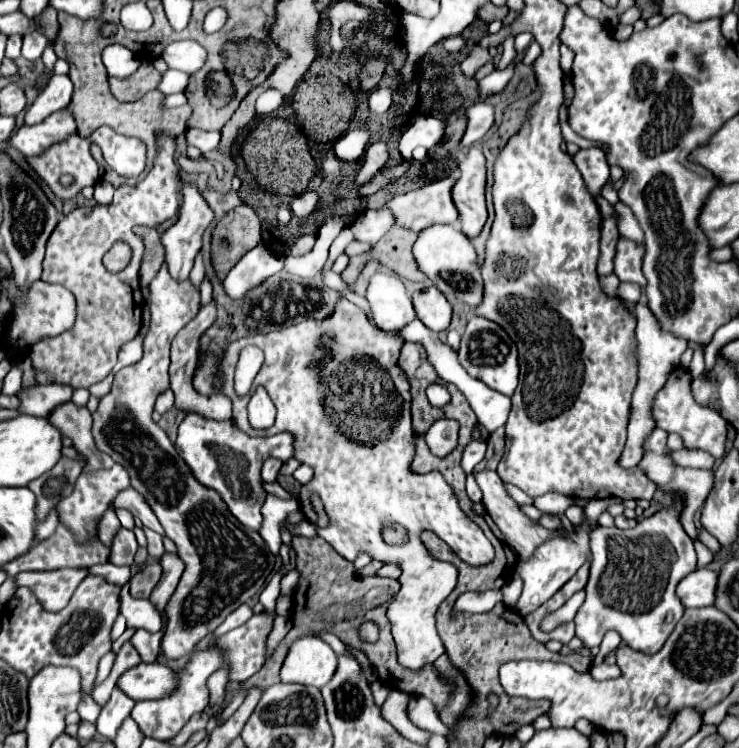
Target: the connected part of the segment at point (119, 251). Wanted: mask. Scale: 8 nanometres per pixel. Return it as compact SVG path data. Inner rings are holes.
M126 243L115 244L103 257L104 266L113 273L118 273L130 262L131 248Z

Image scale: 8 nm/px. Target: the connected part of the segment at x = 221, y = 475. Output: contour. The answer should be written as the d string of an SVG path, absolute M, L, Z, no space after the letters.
M188 414L178 426L176 450L178 450L180 458L184 458L188 468L192 468L192 476L196 476L202 486L216 490L220 494L220 498L224 500L224 504L228 506L228 510L244 526L248 526L252 530L260 530L262 520L264 520L260 510L262 510L262 504L266 500L266 490L262 486L262 476L260 476L260 468L264 464L264 438L252 438L252 436L244 434L232 420L220 420L218 422L212 418L204 418L202 414Z

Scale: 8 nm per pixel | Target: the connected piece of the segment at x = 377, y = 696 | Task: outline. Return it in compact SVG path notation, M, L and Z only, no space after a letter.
M376 680L376 682L372 682L372 684L370 684L370 688L372 688L372 696L374 696L374 702L376 702L378 706L382 706L382 704L386 702L388 694L390 694L390 686L384 686L384 682Z

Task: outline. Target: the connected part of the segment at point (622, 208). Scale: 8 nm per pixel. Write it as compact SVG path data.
M620 201L614 208L616 208L618 216L620 216L620 218L618 218L620 236L626 238L626 240L632 240L632 242L636 242L636 244L642 244L642 242L644 242L644 232L638 228L638 222L636 222L632 210Z

